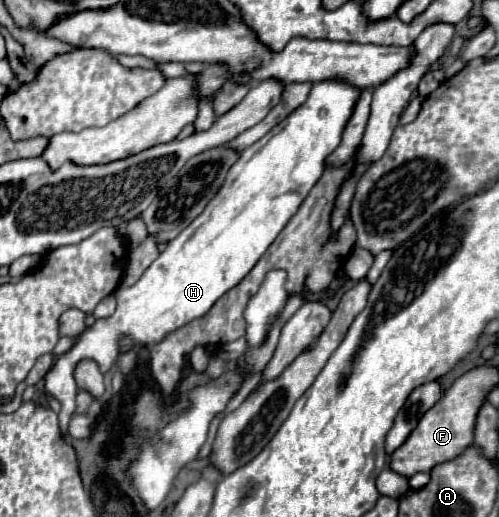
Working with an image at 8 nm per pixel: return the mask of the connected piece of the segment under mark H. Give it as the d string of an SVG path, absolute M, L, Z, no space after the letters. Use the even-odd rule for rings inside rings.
M340 78L314 82L302 106L238 154L224 184L206 204L204 212L168 242L166 250L160 252L142 278L134 286L120 286L114 292L118 296L116 312L86 328L72 350L62 354L56 366L44 376L44 392L60 400L59 425L63 433L67 432L70 414L76 410L78 386L72 380L76 362L90 358L106 372L128 344L152 346L168 332L204 316L224 292L234 288L254 268L256 260L260 260L272 240L298 212L312 184L320 180L326 158L338 148L358 100L360 88Z

